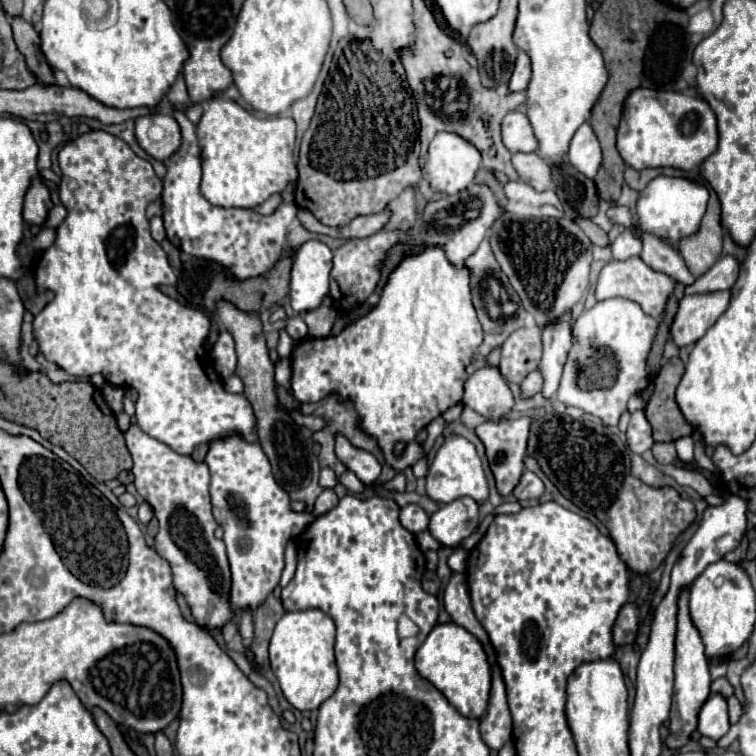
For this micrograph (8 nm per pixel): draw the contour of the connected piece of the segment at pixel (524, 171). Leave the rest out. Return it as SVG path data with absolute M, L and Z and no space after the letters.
M513 154L513 166L521 182L527 182L535 190L547 190L551 184L551 168L537 154Z

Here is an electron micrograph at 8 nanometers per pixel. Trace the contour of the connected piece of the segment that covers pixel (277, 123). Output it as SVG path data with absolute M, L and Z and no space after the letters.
M213 98L197 124L197 138L201 146L201 162L203 162L203 178L201 178L201 194L215 206L223 208L255 208L263 204L271 194L283 192L289 182L297 178L297 166L293 160L295 150L295 120L291 116L275 116L275 118L259 118L239 102Z

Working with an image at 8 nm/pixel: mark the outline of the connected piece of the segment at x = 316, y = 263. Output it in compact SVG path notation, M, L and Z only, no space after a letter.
M307 240L295 252L291 268L291 306L303 314L317 308L329 294L329 272L333 252L319 240Z

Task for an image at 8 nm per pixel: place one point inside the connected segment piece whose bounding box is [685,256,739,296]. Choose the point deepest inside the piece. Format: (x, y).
(723, 273)

